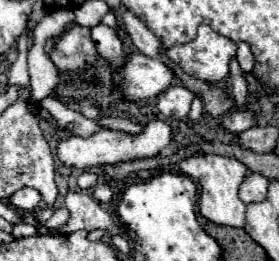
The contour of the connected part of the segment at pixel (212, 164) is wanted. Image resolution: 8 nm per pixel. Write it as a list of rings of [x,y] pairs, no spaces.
[[[202,154],[202,156],[190,156],[178,164],[178,172],[192,178],[200,188],[200,200],[198,200],[198,212],[220,226],[232,226],[232,228],[244,228],[246,224],[246,204],[240,200],[238,190],[240,184],[248,176],[248,168],[240,164],[236,158],[224,158],[216,154]]]

